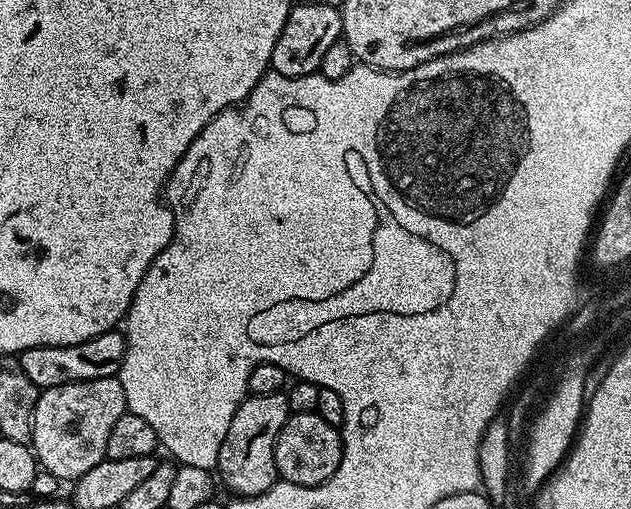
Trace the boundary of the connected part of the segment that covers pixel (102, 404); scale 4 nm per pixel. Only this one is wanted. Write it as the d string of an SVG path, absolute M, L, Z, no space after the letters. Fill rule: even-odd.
M118 375L42 389L35 403L35 409L31 412L29 441L40 469L55 475L59 482L80 480L86 472L93 470L93 466L97 466L105 459L109 446L109 434L117 423L117 418L121 418L121 414L126 411L125 390L121 390Z

